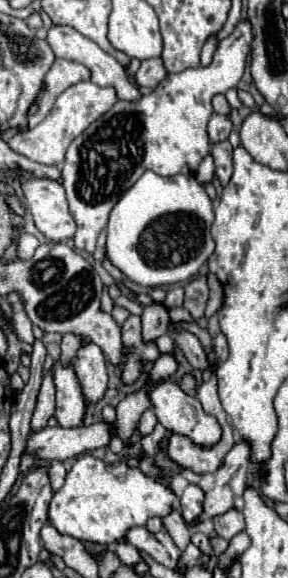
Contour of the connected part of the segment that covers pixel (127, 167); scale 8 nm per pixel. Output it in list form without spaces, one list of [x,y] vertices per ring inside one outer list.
[[[249,20],[237,22],[235,30],[219,42],[213,62],[207,68],[193,68],[179,74],[169,74],[153,94],[143,96],[137,102],[117,102],[109,112],[105,112],[97,122],[93,122],[81,136],[77,136],[65,156],[61,166],[63,174],[63,188],[67,192],[69,210],[77,222],[75,232],[75,248],[85,250],[89,254],[95,252],[97,236],[107,226],[109,214],[117,200],[129,190],[145,170],[153,170],[159,176],[175,176],[175,174],[195,174],[199,162],[209,154],[211,144],[207,140],[207,122],[213,114],[211,98],[213,94],[223,94],[229,88],[237,88],[247,64],[247,56],[251,52],[253,42],[253,28]]]

